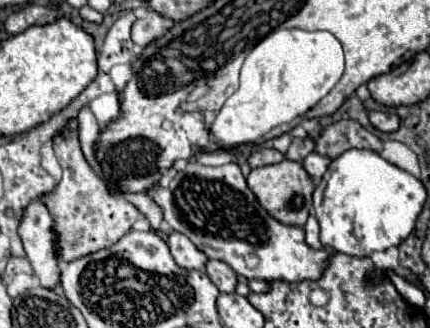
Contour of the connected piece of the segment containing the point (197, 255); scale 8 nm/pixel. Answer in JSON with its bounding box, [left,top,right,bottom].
[166,231,208,271]

